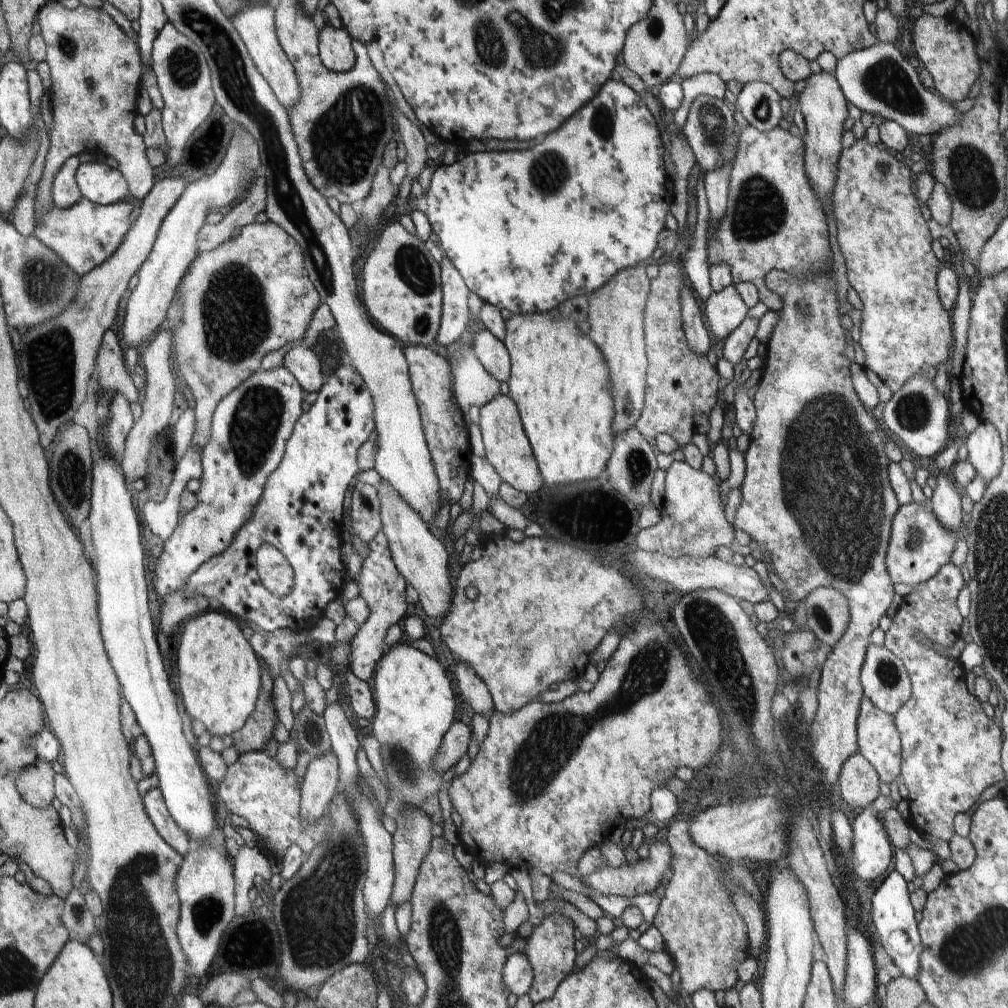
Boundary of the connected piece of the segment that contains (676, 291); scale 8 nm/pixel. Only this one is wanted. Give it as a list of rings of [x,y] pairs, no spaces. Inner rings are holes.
[[[675,263],[659,266],[659,275],[650,281],[646,310],[644,310],[645,352],[648,359],[644,408],[635,427],[654,447],[659,468],[667,471],[674,461],[684,461],[685,446],[692,444],[695,433],[694,416],[710,416],[718,402],[718,382],[721,376],[710,364],[706,356],[694,354],[688,346],[684,334],[681,315],[680,290],[684,288],[682,270]],[[664,432],[678,444],[678,449],[670,454],[663,454],[655,448],[656,436]]]

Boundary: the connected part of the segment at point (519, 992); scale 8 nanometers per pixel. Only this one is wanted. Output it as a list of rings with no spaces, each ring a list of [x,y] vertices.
[[[516,953],[508,956],[506,964],[504,964],[504,972],[502,972],[504,984],[510,988],[512,994],[516,994],[518,998],[526,994],[534,982],[532,966],[528,962],[524,953]]]

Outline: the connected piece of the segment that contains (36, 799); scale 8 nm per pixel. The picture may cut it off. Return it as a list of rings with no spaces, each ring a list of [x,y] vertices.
[[[46,760],[37,761],[24,768],[16,779],[16,790],[28,804],[36,808],[48,808],[55,797],[54,770]]]

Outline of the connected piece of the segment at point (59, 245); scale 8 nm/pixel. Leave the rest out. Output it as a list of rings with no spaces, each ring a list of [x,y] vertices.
[[[82,197],[67,210],[54,206],[40,222],[36,222],[33,236],[56,252],[81,277],[92,272],[118,250],[130,230],[130,212],[131,206],[127,200],[104,206]]]

